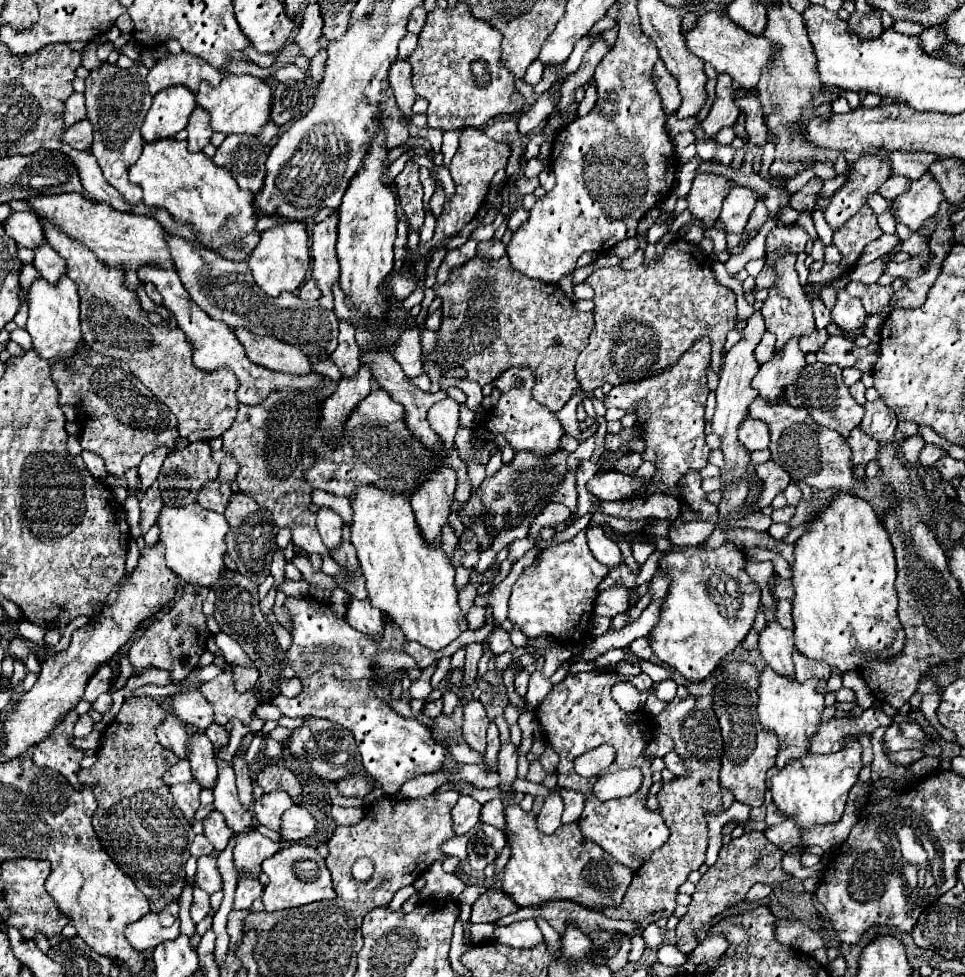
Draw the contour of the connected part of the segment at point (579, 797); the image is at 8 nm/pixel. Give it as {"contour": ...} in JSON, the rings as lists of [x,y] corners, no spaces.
{"contour":[[[557,787],[564,801],[562,824],[577,822],[584,809],[585,796],[573,790]]]}

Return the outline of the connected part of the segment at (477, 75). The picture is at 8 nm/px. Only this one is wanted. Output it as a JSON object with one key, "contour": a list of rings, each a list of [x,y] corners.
{"contour":[[[458,2],[458,6],[440,10],[436,8],[434,12],[428,14],[426,26],[420,32],[418,38],[418,48],[410,56],[412,64],[412,84],[416,96],[422,96],[428,100],[428,126],[436,128],[440,132],[456,130],[456,128],[482,128],[486,126],[492,118],[498,116],[514,116],[522,112],[522,102],[514,102],[514,76],[512,72],[502,64],[500,60],[500,32],[496,28],[488,28],[490,24],[484,24],[484,20],[476,20],[464,2]]]}

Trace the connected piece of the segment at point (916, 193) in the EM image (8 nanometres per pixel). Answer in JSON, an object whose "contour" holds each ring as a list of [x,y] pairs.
{"contour":[[[926,172],[922,178],[912,180],[910,190],[904,192],[904,196],[898,196],[896,202],[896,218],[902,220],[902,224],[906,224],[912,232],[916,232],[924,226],[926,220],[938,214],[938,208],[944,202],[944,194],[934,176]]]}

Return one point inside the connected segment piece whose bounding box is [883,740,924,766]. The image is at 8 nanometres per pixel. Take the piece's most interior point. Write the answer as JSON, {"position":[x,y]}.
{"position":[906,757]}

